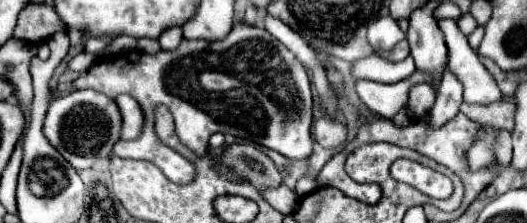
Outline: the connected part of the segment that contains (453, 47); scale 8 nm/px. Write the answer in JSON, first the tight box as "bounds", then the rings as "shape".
{"bounds":[440,19,502,103],"shape":[[[440,19],[440,29],[448,45],[448,71],[452,71],[464,85],[466,103],[494,103],[502,99],[502,93],[480,63],[478,53],[468,45],[466,35],[458,29],[454,19]]]}

